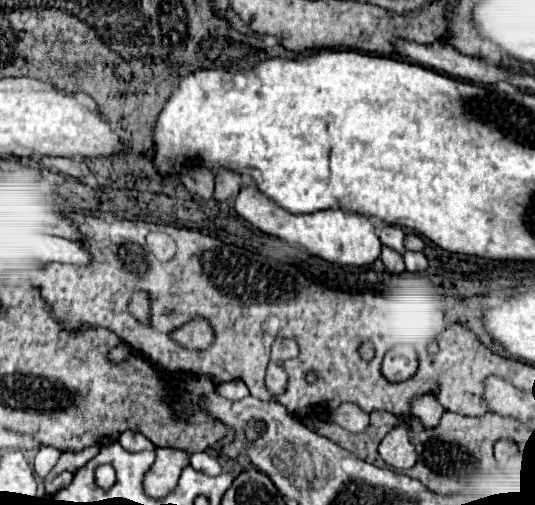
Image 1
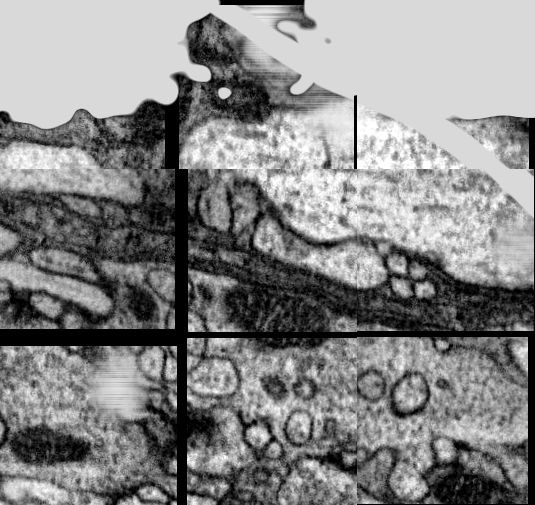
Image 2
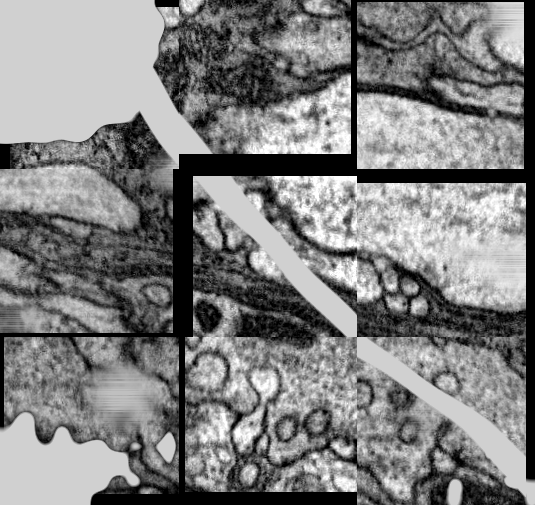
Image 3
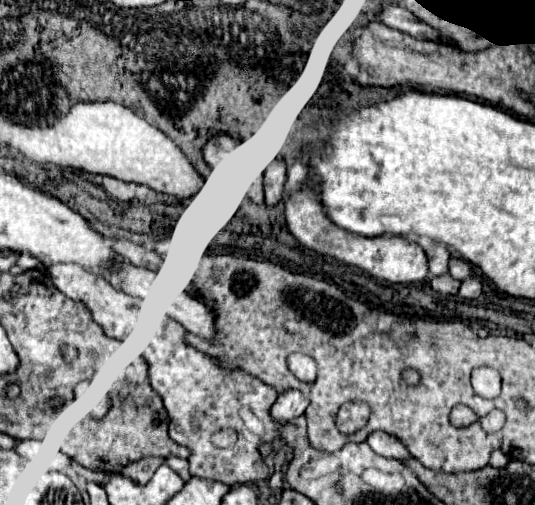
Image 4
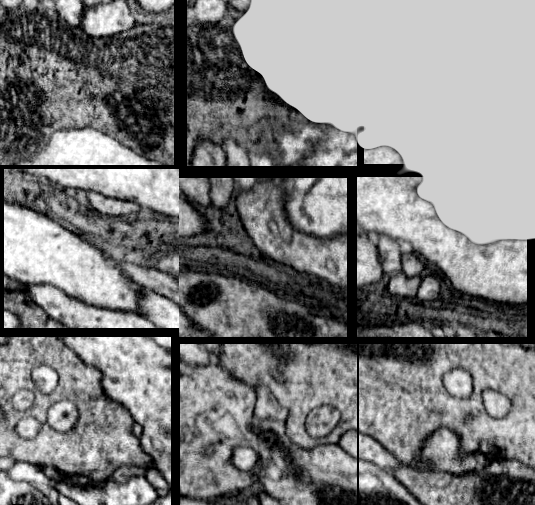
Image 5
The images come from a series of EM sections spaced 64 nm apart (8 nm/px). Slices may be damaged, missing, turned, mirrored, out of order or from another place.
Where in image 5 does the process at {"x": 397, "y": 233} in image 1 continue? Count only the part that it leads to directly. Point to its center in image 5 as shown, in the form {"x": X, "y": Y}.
{"x": 390, "y": 251}

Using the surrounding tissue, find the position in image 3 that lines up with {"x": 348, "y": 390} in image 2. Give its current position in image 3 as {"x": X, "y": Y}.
{"x": 336, "y": 385}

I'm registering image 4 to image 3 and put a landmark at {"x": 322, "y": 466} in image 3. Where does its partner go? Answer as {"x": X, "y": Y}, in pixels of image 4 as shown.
{"x": 357, "y": 462}

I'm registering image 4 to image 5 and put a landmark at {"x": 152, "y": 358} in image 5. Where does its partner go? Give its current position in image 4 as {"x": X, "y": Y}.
{"x": 187, "y": 350}

